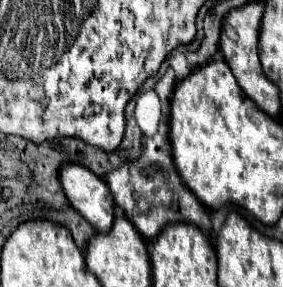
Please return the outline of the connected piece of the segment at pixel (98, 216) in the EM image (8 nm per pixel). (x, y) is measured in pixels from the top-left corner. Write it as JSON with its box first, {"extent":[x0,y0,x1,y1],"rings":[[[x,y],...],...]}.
{"extent":[60,163,114,233],"rings":[[[66,163],[66,167],[62,167],[60,171],[60,183],[62,189],[66,193],[66,199],[70,201],[70,205],[100,233],[110,231],[112,221],[114,221],[114,201],[112,195],[108,191],[108,185],[104,183],[104,179],[96,177],[90,169],[82,167],[82,165],[74,165],[74,163]]]}

